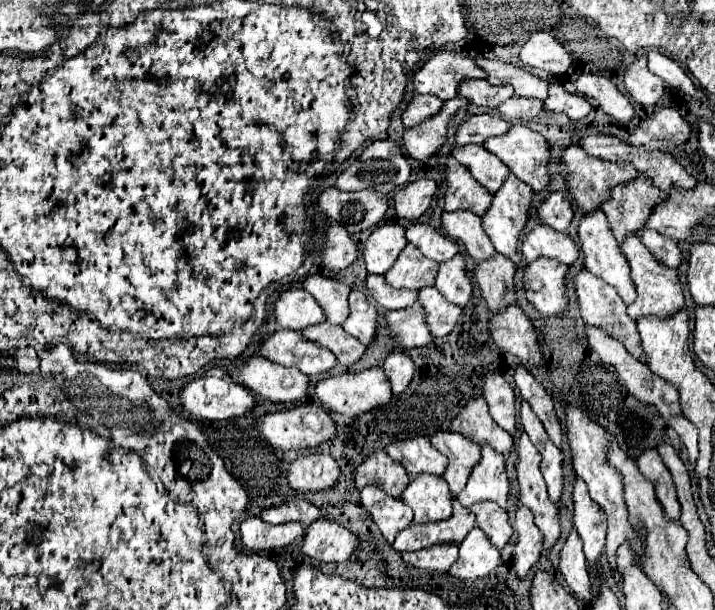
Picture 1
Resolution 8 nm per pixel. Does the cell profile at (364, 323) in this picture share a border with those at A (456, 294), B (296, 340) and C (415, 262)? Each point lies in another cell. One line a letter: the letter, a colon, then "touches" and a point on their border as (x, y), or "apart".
A: apart
B: apart
C: apart

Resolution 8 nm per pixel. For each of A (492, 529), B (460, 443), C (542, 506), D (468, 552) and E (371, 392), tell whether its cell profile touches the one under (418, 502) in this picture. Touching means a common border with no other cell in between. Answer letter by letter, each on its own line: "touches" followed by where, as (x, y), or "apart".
A: apart
B: touches (447, 485)
C: apart
D: apart
E: apart

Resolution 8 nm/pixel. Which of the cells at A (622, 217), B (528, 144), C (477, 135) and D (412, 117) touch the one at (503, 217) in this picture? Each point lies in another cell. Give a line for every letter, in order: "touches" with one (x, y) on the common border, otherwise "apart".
A: apart
B: touches (522, 181)
C: apart
D: apart

